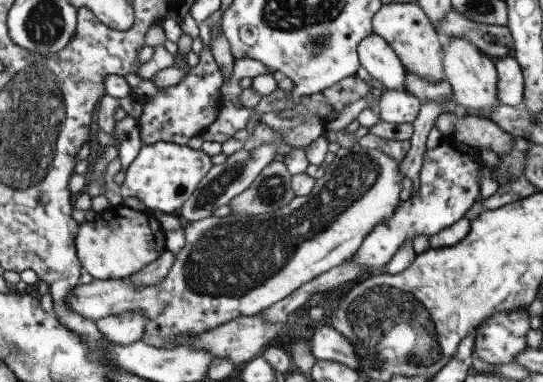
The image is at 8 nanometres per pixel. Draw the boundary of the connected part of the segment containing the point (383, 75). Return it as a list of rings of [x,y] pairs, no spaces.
[[[372,32],[358,43],[356,53],[359,65],[366,69],[368,75],[378,80],[383,89],[406,91],[403,84],[405,67],[384,39]]]

